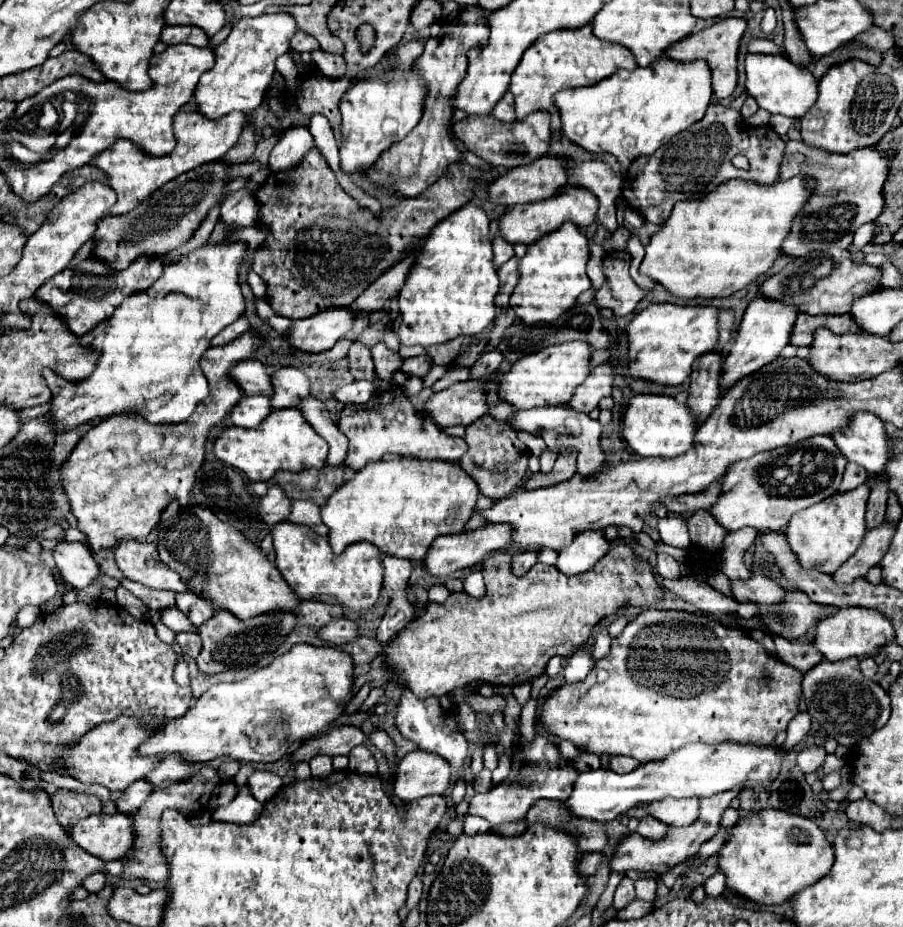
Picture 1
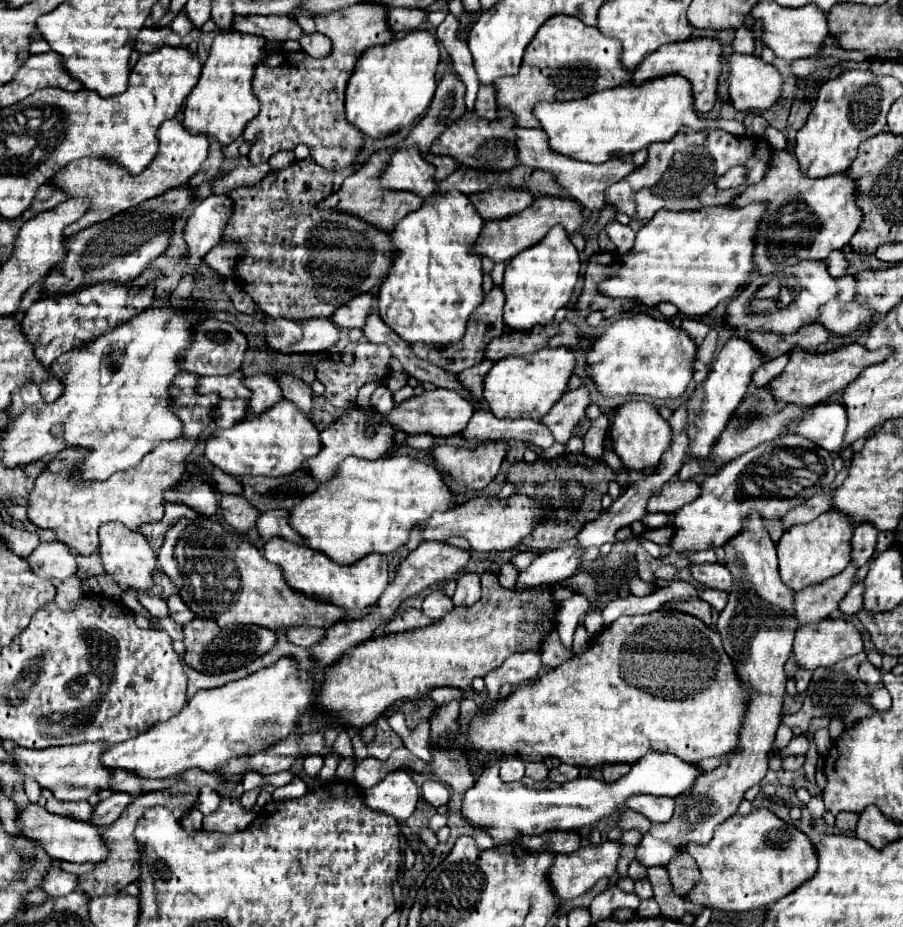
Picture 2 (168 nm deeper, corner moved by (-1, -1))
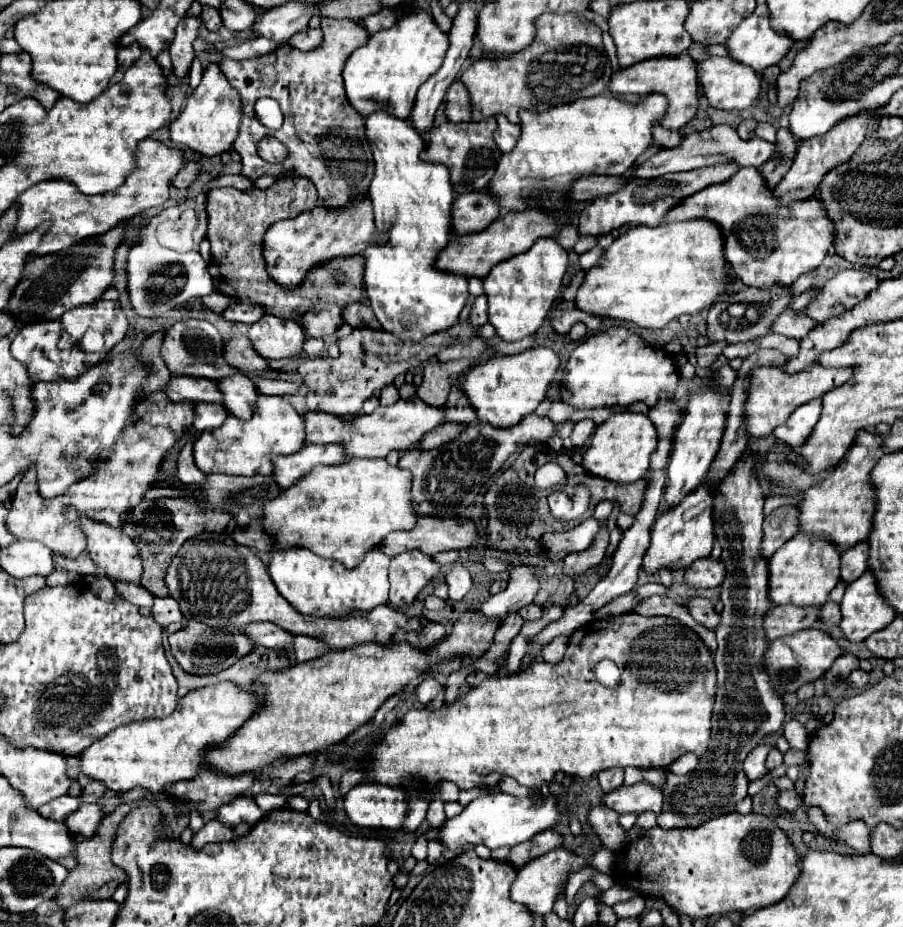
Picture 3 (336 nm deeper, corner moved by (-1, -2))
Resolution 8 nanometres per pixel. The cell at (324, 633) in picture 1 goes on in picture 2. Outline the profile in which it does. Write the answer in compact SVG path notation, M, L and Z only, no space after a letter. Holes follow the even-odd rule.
M298 627L298 629L288 629L286 633L292 643L302 647L314 647L318 645L318 641L322 641L322 637L326 637L324 627Z

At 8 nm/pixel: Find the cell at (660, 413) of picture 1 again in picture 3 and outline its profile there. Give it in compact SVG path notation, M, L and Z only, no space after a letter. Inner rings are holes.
M628 410L616 412L596 428L588 450L584 452L582 468L590 476L596 476L596 478L600 476L604 480L618 482L618 484L630 484L646 476L646 470L650 466L650 454L656 444L658 444L658 436L648 416L634 414Z

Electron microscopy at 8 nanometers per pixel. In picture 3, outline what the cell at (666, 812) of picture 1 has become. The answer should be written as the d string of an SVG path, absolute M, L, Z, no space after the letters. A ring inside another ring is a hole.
M636 782L632 786L620 786L618 790L612 790L604 794L602 804L612 808L618 814L642 814L642 812L662 812L662 792L650 782Z

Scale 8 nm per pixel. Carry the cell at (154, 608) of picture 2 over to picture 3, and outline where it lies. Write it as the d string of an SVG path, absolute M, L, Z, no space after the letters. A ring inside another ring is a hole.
M112 580L112 582L114 582L114 588L116 588L118 596L128 600L128 602L132 602L134 606L150 608L154 604L154 596L150 592L146 592L142 586L130 584L130 582L122 582L122 580Z

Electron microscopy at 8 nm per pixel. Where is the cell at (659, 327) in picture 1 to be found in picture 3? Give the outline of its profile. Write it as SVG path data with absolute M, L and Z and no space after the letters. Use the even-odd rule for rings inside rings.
M612 326L610 330L598 332L590 338L586 338L568 358L566 362L566 376L562 380L562 386L566 390L562 402L574 406L574 408L602 408L602 406L630 406L634 402L646 402L648 406L652 406L658 400L658 394L662 390L670 390L674 392L678 386L678 370L674 364L674 358L664 352L664 350L650 350L650 346L638 338L636 334L632 334L626 328L618 328Z

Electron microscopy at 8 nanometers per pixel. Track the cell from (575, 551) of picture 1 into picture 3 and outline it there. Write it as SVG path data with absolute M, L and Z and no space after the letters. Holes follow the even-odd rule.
M518 566L510 572L508 588L496 596L490 596L480 612L486 618L494 618L498 622L504 622L504 618L512 612L518 612L520 608L532 604L534 596L538 592L538 578L534 574L532 566Z

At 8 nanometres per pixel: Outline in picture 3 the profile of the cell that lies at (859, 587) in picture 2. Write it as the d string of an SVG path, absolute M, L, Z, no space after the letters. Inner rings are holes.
M828 600L822 608L820 608L820 616L818 616L822 622L826 622L828 626L838 626L840 622L840 606L834 604L832 600Z

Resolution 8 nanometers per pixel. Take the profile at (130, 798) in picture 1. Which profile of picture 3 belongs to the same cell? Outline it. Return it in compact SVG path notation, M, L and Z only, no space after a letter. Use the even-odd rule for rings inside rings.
M80 804L80 808L72 814L66 816L64 824L68 828L68 832L80 842L90 838L90 834L94 834L94 830L98 828L98 822L104 818L104 814L100 812L98 804Z

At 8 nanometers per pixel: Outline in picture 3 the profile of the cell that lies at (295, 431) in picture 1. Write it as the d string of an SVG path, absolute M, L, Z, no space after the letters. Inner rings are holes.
M258 396L250 420L228 416L220 428L206 430L194 442L194 462L204 474L262 474L270 476L272 456L294 454L304 446L304 420L282 396Z

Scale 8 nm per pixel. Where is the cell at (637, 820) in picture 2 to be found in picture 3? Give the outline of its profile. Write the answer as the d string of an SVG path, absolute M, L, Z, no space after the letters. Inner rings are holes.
M602 804L594 806L588 812L588 822L596 830L602 846L608 848L610 852L616 852L624 844L626 832L618 824L618 814L614 810L610 810L610 808L602 806Z

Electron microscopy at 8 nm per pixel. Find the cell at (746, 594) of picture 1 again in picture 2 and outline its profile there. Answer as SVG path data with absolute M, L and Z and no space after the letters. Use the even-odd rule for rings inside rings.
M702 563L702 565L690 565L692 577L710 589L718 589L718 591L730 591L734 585L734 579L730 575L730 571L720 565L720 563Z

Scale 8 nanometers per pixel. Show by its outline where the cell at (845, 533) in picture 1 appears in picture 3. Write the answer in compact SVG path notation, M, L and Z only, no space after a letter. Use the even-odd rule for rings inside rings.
M796 534L784 546L780 546L768 560L768 598L774 606L822 606L828 600L830 590L838 584L840 554L822 538L806 538Z

